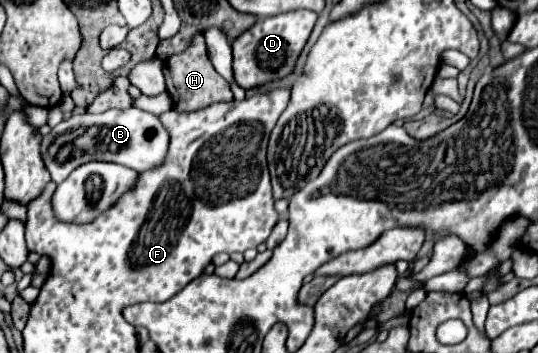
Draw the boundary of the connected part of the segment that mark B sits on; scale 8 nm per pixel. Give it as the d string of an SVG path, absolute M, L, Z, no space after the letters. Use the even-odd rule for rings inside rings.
M129 107L129 109L111 109L99 115L83 113L71 115L51 129L49 135L41 137L41 157L47 171L51 173L53 183L61 183L73 169L89 161L111 161L135 171L147 171L163 163L167 155L169 135L163 129L157 115ZM55 141L59 141L55 145Z

